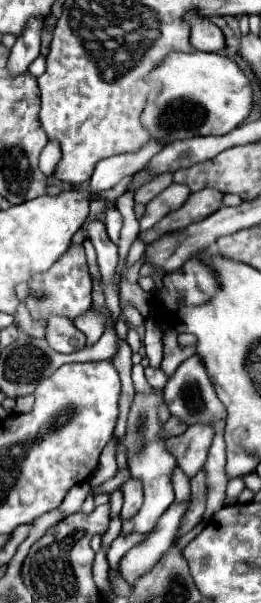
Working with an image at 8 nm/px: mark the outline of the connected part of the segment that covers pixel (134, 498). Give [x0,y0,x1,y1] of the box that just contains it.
[120,480,142,522]

